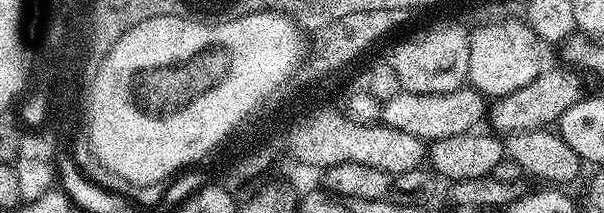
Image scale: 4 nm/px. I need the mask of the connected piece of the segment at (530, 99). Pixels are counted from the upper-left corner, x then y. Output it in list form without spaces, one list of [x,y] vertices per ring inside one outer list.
[[[542,68],[541,74],[527,87],[519,87],[519,91],[511,91],[511,95],[496,98],[493,105],[488,106],[487,121],[489,117],[488,128],[497,135],[512,135],[514,133],[526,133],[532,129],[544,129],[553,127],[560,122],[563,111],[567,111],[576,103],[582,100],[581,85],[578,74],[570,71],[568,68],[561,69]]]

